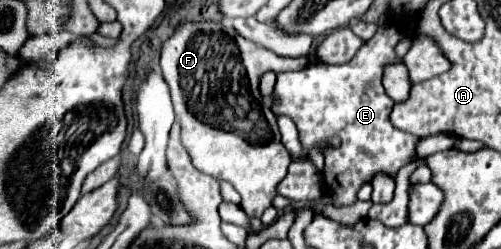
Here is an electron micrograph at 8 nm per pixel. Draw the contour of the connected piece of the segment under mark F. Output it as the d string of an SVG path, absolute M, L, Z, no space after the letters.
M199 20L199 22L183 22L177 24L173 34L161 44L161 70L163 78L171 88L171 100L181 124L181 142L189 152L191 164L217 180L227 180L233 188L241 194L241 208L251 218L261 218L263 210L271 206L271 198L275 196L275 186L285 178L287 166L291 162L289 152L281 144L281 136L277 130L275 114L265 106L263 96L259 92L259 76L263 74L261 68L291 68L301 70L309 64L307 58L283 58L273 54L271 50L245 40L239 36L229 24L215 22L215 20Z

